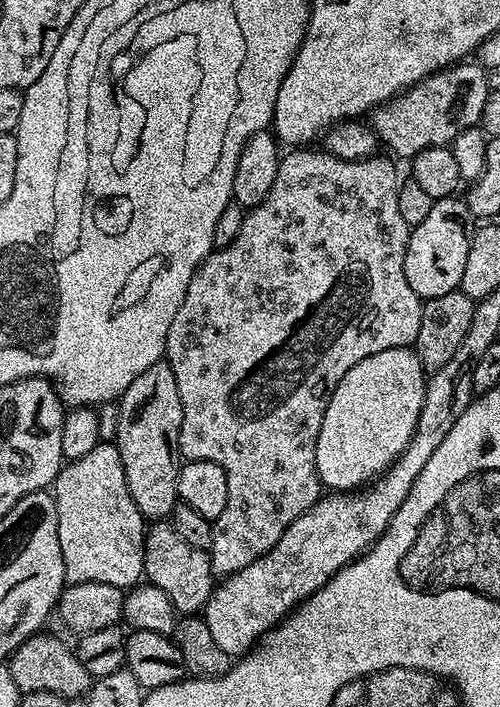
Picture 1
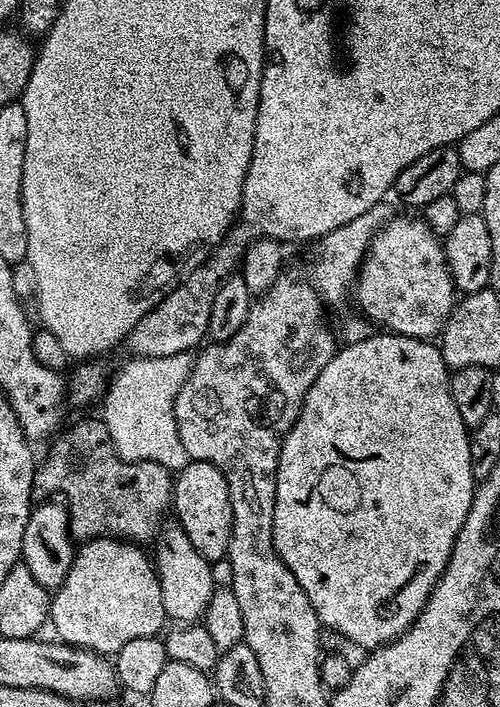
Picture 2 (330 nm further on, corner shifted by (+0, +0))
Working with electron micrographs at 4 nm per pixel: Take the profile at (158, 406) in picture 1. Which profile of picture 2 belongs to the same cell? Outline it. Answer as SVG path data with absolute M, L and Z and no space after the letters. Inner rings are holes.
M168 522L161 527L154 547L154 567L156 576L160 579L165 617L181 625L199 621L204 615L212 593L218 587L215 578L212 577L212 564L206 558L202 558L198 550L194 550L190 538L186 538L186 534L176 522Z

